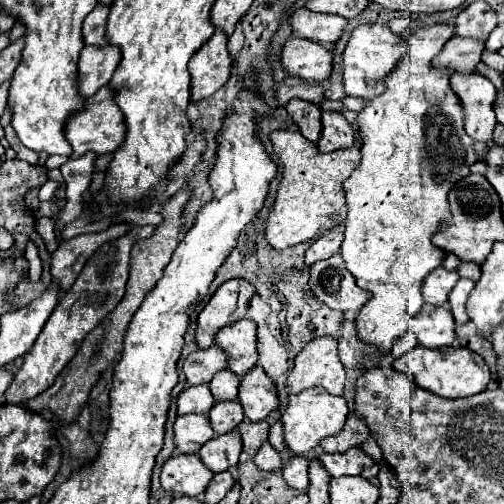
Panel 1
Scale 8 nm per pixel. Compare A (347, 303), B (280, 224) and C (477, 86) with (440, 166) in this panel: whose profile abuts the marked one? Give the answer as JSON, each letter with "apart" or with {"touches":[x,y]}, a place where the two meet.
{"A":{"touches":[355,282]},"B":{"touches":[344,182]},"C":{"touches":[462,109]}}

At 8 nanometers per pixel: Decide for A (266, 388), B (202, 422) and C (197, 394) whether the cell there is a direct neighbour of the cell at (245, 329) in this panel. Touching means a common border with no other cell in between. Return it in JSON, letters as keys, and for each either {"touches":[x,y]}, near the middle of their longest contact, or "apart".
{"A":{"touches":[250,370]},"B":"apart","C":"apart"}

